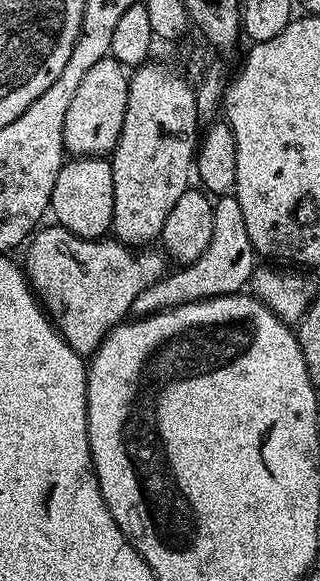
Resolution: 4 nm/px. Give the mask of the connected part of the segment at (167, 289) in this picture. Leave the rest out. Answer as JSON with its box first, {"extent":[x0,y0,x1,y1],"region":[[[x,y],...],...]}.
{"extent":[130,195,257,318],"region":[[[236,195],[218,197],[214,201],[211,243],[203,254],[191,264],[177,268],[173,274],[168,273],[155,281],[147,290],[143,290],[132,302],[130,313],[137,318],[149,316],[151,313],[162,312],[163,309],[174,308],[177,305],[189,304],[191,300],[206,300],[208,297],[222,295],[236,295],[249,283],[257,266],[257,255],[251,246],[251,240],[247,235],[246,219],[243,216],[242,207]]]}

